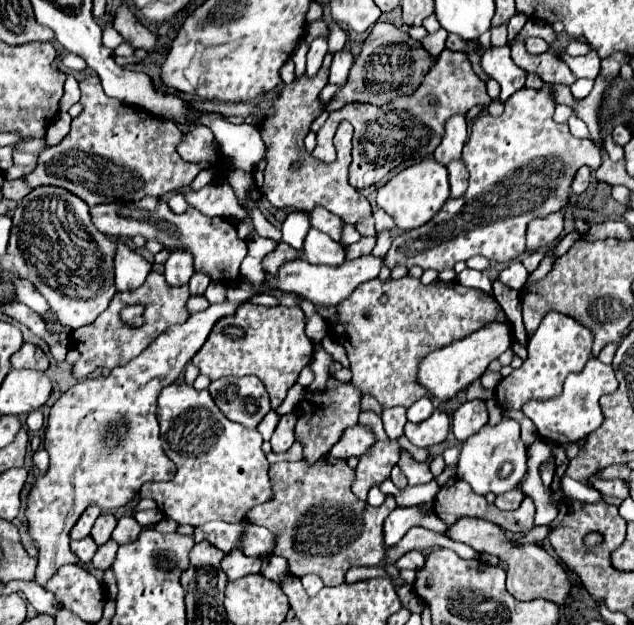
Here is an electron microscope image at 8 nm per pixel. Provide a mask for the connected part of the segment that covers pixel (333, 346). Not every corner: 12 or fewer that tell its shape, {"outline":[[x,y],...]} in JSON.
{"outline":[[328,336],[322,340],[324,350],[334,362],[348,368],[344,346],[336,344]]}

